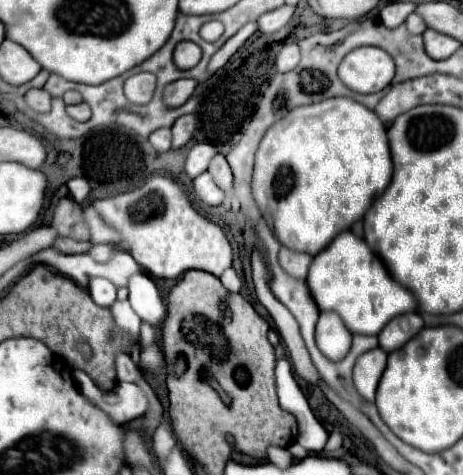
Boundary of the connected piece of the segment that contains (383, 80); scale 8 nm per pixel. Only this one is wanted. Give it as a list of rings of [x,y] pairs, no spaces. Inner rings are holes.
[[[375,46],[351,50],[339,64],[341,82],[361,94],[381,92],[393,78],[395,64],[387,52]]]

